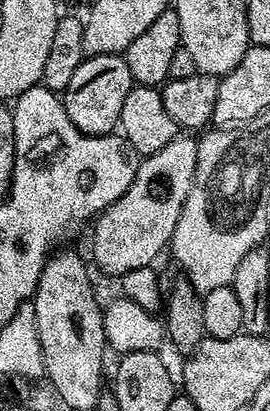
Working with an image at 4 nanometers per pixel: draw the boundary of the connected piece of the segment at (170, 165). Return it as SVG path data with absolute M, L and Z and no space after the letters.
M178 136L137 165L130 188L105 208L91 227L93 263L96 261L106 273L119 276L133 268L152 266L155 258L169 249L174 228L178 228L182 208L196 179L197 147L195 137Z

